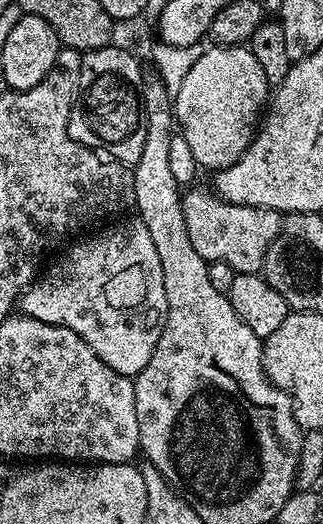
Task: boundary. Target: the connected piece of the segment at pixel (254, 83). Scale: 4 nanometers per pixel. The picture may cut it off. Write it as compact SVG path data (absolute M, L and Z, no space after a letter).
M214 45L213 48L201 52L182 85L173 96L174 117L180 133L187 140L197 165L211 172L230 168L249 148L256 135L260 120L266 109L271 85L266 80L263 66L259 65L255 56L244 45Z

